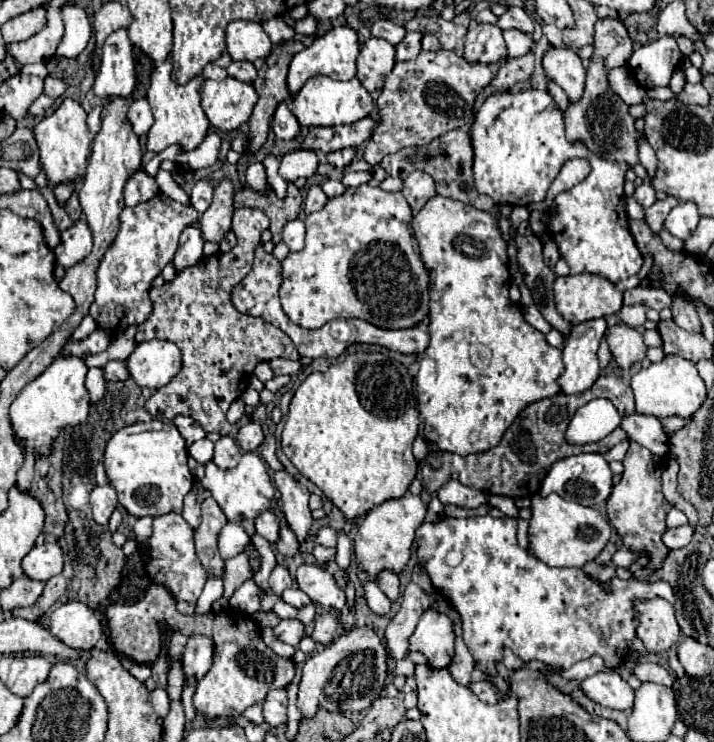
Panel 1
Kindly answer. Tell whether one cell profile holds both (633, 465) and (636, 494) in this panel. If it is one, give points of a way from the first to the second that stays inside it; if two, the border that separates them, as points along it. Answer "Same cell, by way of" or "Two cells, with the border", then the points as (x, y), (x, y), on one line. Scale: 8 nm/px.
Same cell, by way of (636, 480)

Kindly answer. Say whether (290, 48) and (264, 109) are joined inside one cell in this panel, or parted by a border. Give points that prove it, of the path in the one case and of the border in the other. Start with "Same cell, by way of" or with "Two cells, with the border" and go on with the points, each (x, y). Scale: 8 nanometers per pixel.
Same cell, by way of (279, 77)

